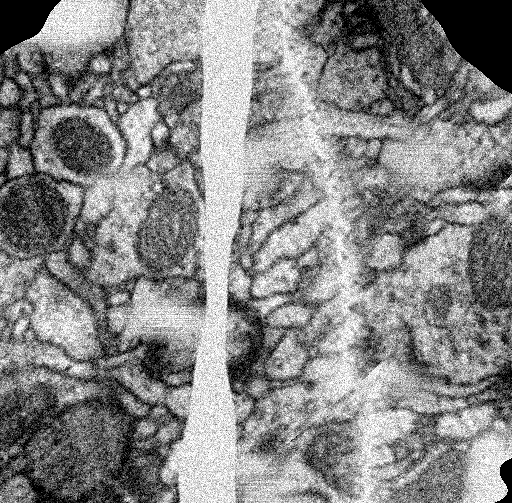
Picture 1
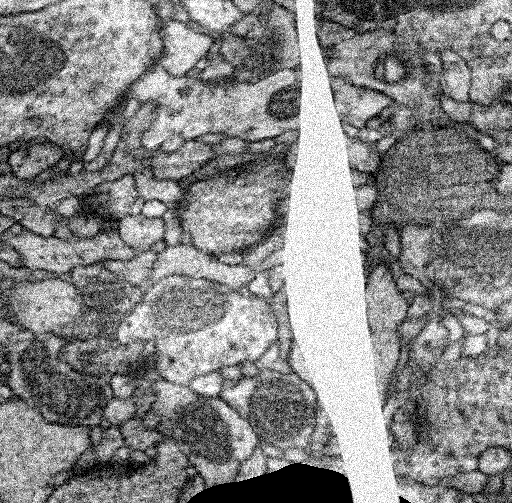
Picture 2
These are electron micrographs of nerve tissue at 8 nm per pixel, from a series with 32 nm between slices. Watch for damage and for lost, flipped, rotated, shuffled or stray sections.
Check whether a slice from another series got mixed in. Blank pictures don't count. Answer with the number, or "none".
none

